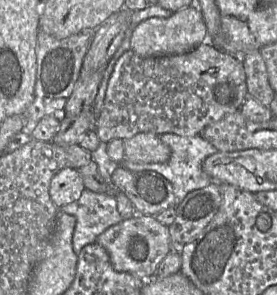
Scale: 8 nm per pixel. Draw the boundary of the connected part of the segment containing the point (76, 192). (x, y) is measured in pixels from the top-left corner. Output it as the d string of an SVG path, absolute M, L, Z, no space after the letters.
M64 168L51 179L50 198L57 208L78 200L85 189L82 177L75 168Z

